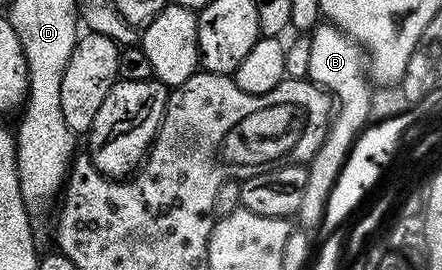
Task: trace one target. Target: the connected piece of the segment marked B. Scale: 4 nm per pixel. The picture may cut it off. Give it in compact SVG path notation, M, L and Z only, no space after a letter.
M321 23L311 30L310 37L312 42L308 45L307 76L320 88L328 90L338 102L338 108L335 110L332 125L328 128L322 147L306 165L308 178L306 191L302 193L302 207L298 220L308 231L312 231L315 225L317 228L323 222L326 203L330 199L332 188L336 186L337 179L340 178L340 168L347 163L348 152L352 150L358 134L369 124L368 112L372 109L373 89L369 74L366 72L365 54L344 30L336 28L331 23Z

